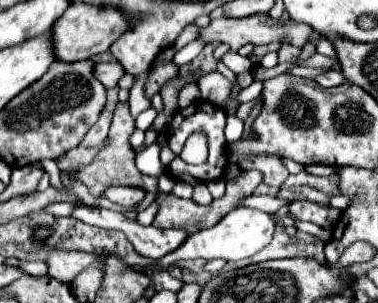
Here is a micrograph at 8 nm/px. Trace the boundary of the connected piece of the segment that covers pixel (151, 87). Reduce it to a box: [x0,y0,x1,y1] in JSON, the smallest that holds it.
[146,60,178,98]

